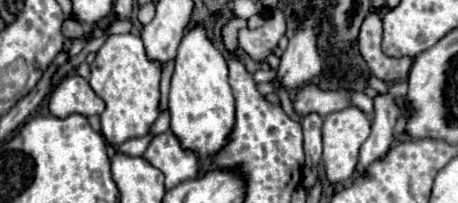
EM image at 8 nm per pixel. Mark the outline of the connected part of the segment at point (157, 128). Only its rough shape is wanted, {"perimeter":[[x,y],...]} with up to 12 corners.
{"perimeter":[[168,112],[152,124],[150,134],[162,134],[170,128]]}

